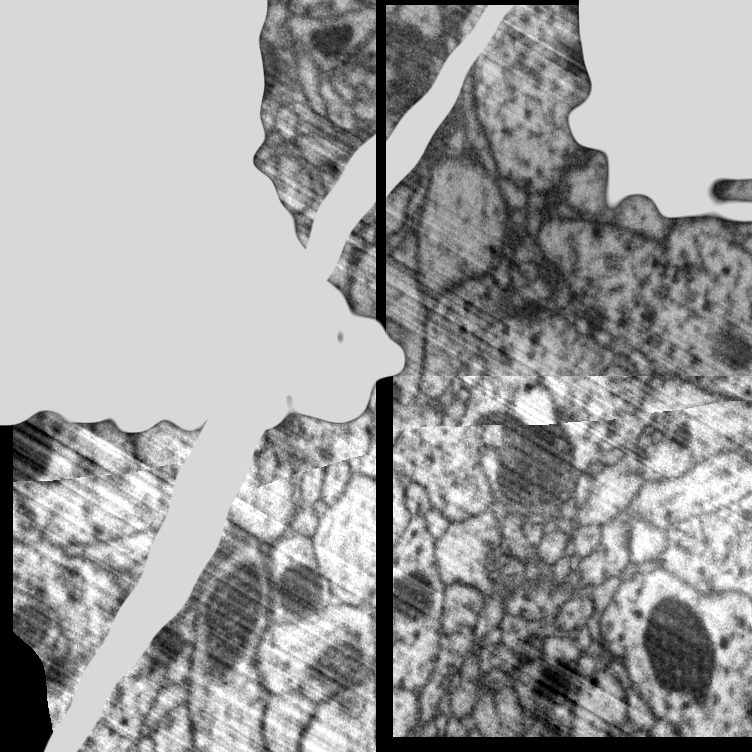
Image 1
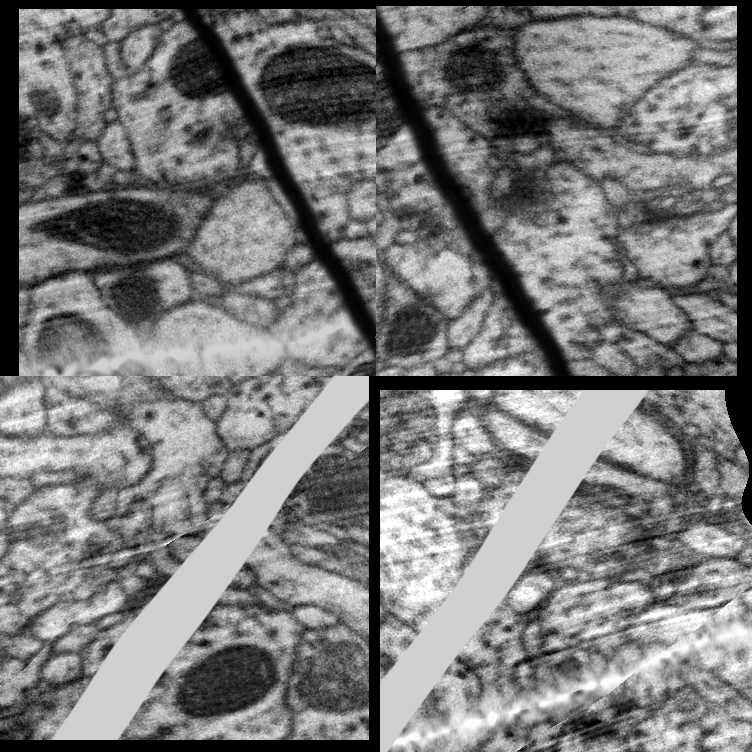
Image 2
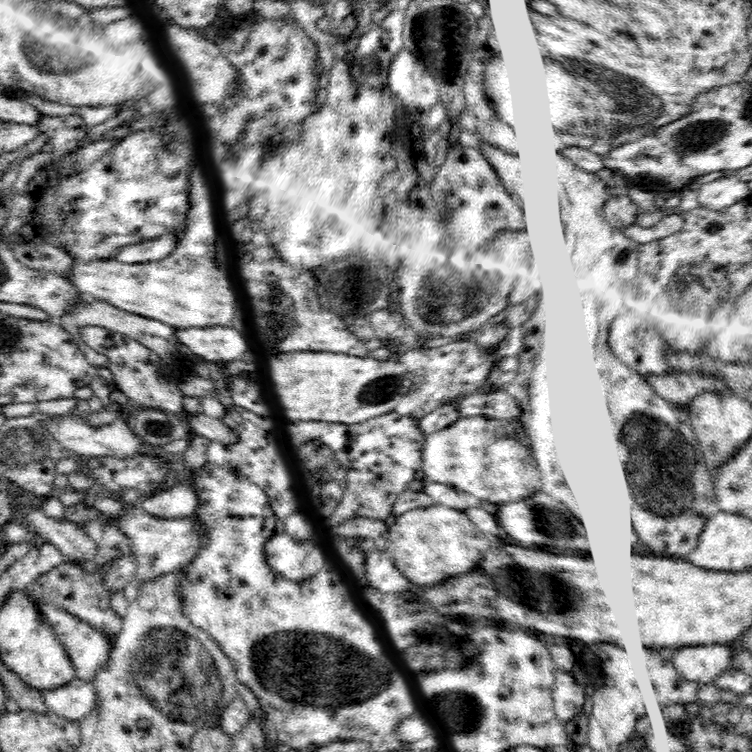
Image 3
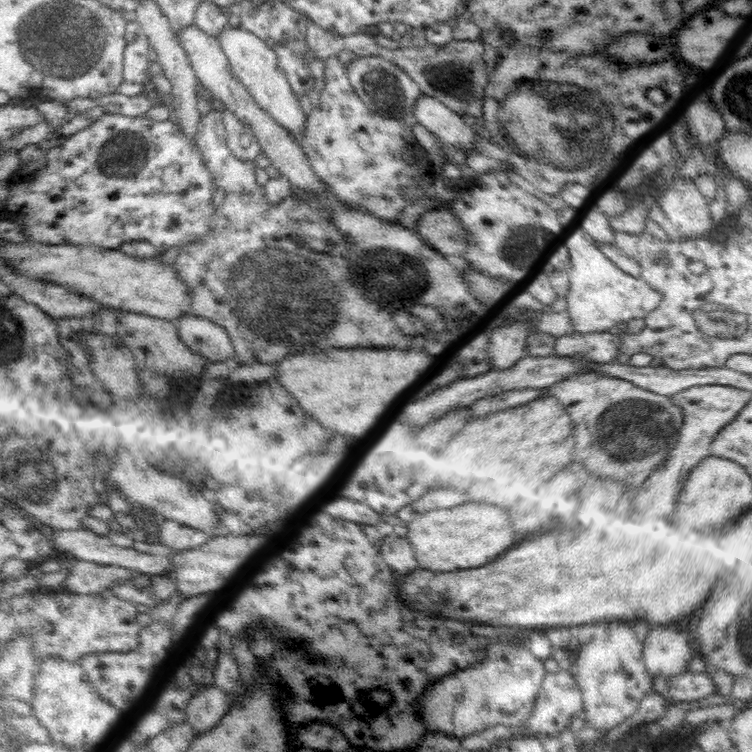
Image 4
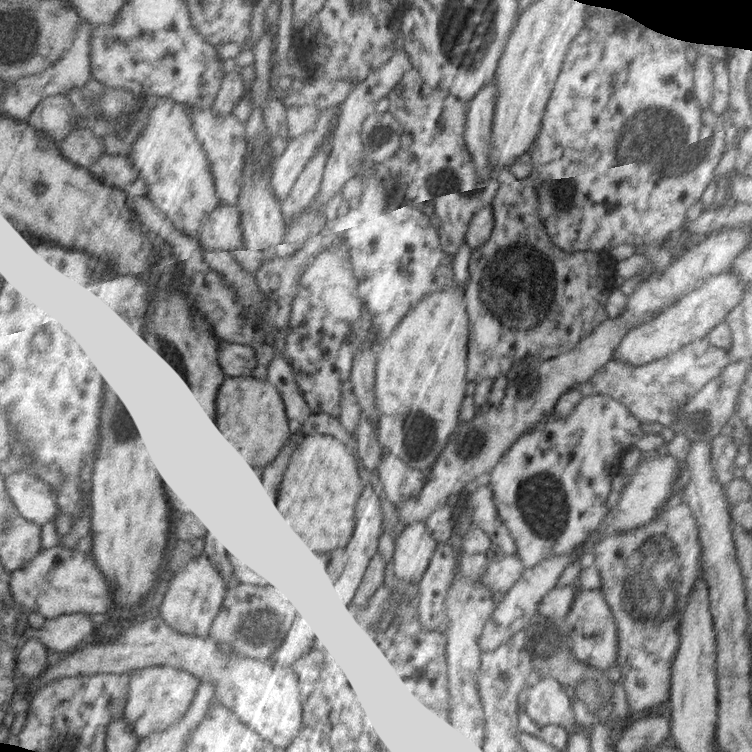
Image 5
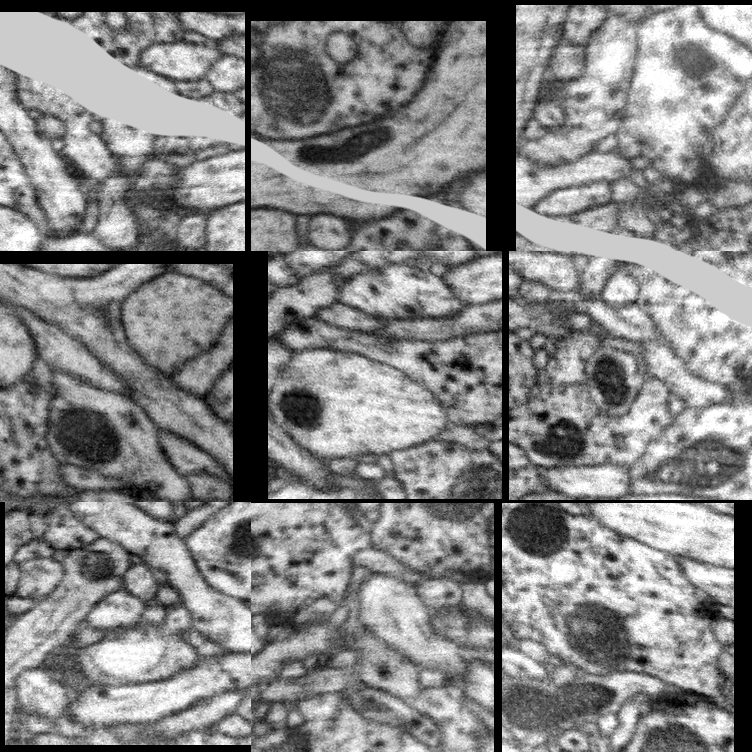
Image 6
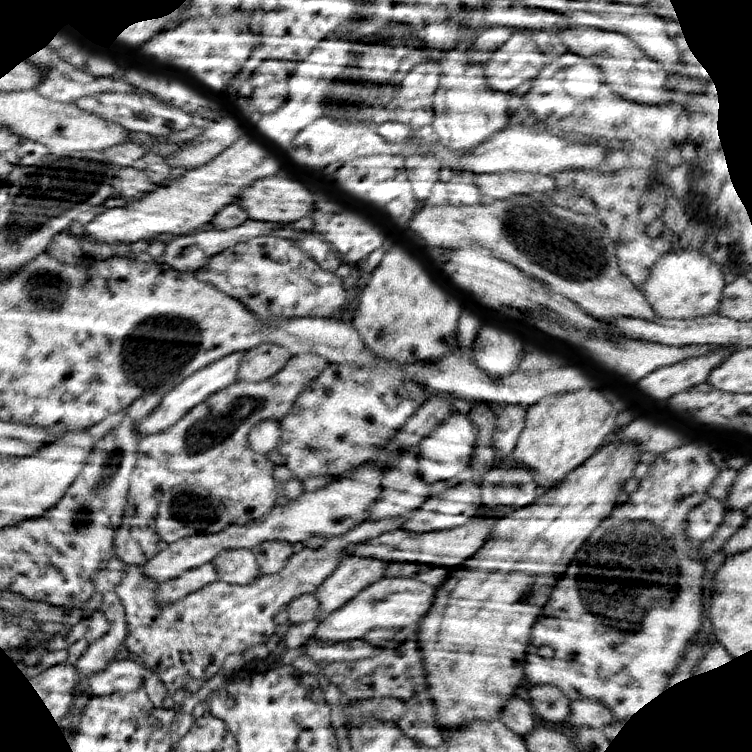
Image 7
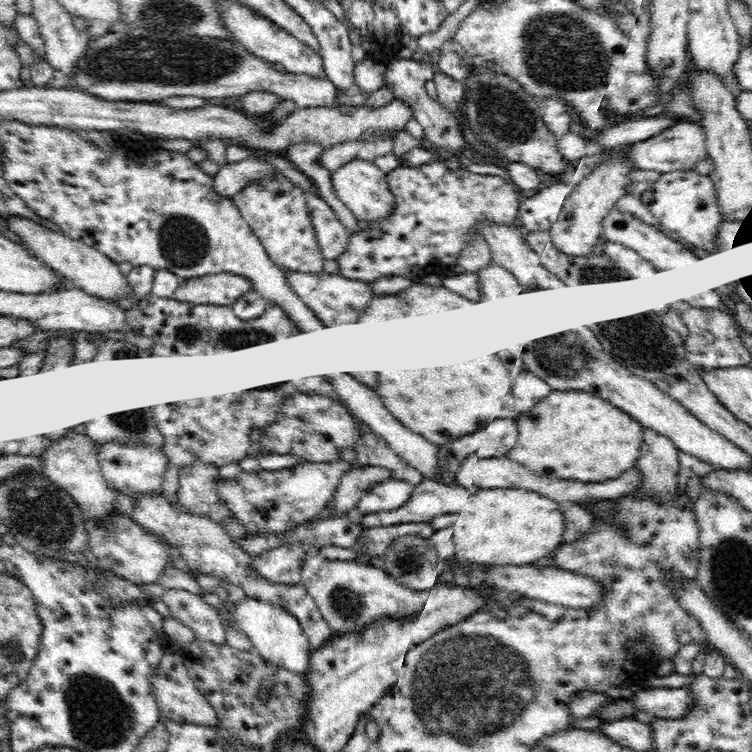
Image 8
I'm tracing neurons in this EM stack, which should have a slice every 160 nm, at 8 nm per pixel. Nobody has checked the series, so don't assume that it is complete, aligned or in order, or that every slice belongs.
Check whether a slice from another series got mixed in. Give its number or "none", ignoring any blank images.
none

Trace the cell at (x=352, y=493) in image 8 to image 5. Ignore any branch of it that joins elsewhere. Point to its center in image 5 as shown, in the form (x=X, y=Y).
(x=263, y=231)

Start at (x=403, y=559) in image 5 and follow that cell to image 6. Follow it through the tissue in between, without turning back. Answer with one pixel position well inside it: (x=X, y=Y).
(x=185, y=457)

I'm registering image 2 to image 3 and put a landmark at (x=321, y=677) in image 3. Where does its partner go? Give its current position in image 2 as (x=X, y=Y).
(x=310, y=81)

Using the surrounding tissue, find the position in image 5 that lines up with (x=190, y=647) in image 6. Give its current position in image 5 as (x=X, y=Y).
(x=649, y=550)

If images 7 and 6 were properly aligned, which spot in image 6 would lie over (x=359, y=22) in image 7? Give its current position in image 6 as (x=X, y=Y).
(x=132, y=698)

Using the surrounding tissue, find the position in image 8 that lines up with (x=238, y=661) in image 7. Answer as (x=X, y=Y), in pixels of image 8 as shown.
(x=90, y=566)

